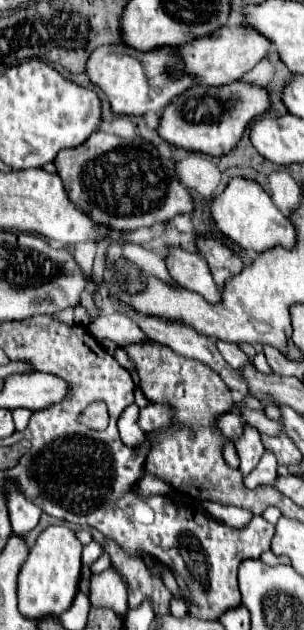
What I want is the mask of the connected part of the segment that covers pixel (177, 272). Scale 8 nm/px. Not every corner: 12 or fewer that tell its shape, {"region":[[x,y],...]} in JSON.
{"region":[[173,248],[171,278],[207,302],[221,302],[207,262]]}

